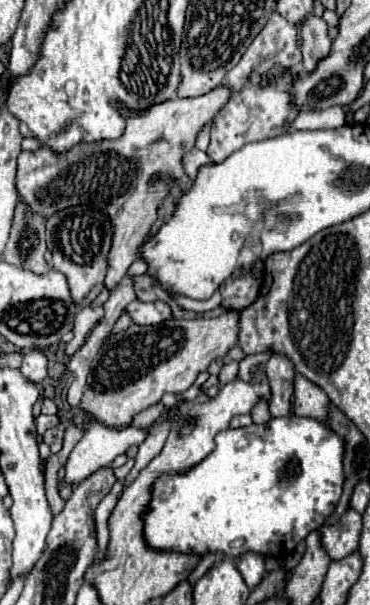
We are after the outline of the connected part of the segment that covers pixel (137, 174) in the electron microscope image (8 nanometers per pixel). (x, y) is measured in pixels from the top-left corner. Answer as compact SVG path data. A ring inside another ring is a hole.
M218 86L200 98L174 98L144 112L128 112L126 132L118 140L78 144L66 154L54 154L44 146L34 154L22 152L16 174L18 194L30 210L44 218L74 204L92 204L110 216L114 240L104 286L112 290L128 272L130 264L140 258L142 242L146 242L150 226L156 220L156 208L164 204L168 194L166 176L186 178L182 168L184 152L194 148L198 130L212 120L228 100L230 90ZM154 172L160 172L162 178L156 184L148 184Z

